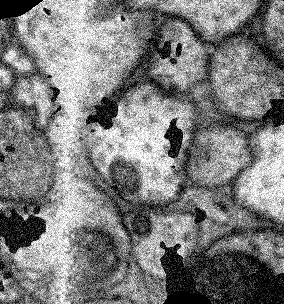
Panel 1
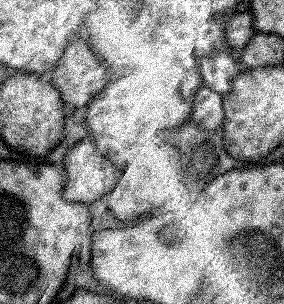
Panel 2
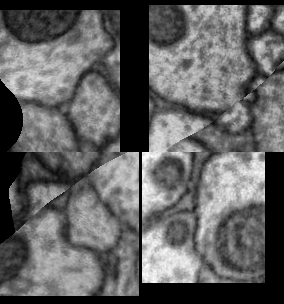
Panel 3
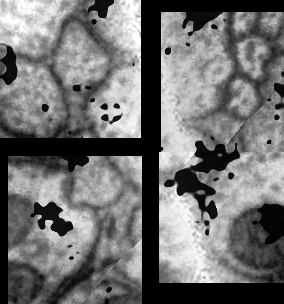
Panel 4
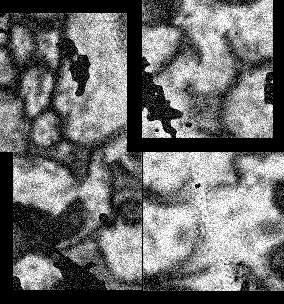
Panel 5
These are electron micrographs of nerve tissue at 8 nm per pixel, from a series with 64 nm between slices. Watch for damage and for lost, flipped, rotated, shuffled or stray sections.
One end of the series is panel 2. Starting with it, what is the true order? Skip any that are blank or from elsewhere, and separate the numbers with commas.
2, 5, 4, 3, 1

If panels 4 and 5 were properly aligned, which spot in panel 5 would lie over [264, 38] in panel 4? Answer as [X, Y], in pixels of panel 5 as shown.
[28, 68]

